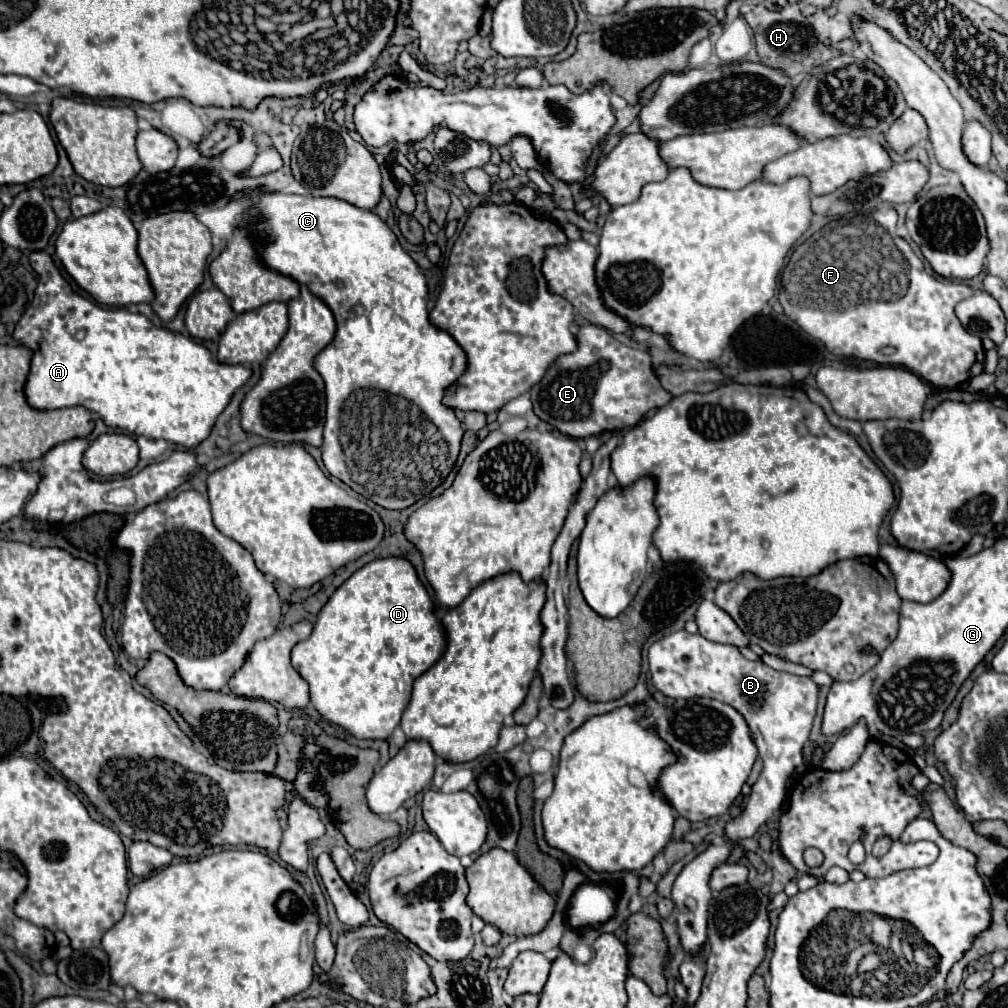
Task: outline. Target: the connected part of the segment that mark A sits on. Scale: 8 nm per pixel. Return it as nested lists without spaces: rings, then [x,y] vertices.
[[[32,252],[32,268],[40,274],[38,292],[34,292],[30,306],[18,320],[14,338],[32,350],[24,394],[34,410],[84,406],[100,414],[110,428],[122,428],[134,436],[170,440],[184,448],[194,448],[208,438],[218,414],[226,408],[232,394],[250,378],[248,368],[242,364],[220,364],[190,336],[156,328],[144,314],[126,308],[104,308],[76,294],[46,252]]]

